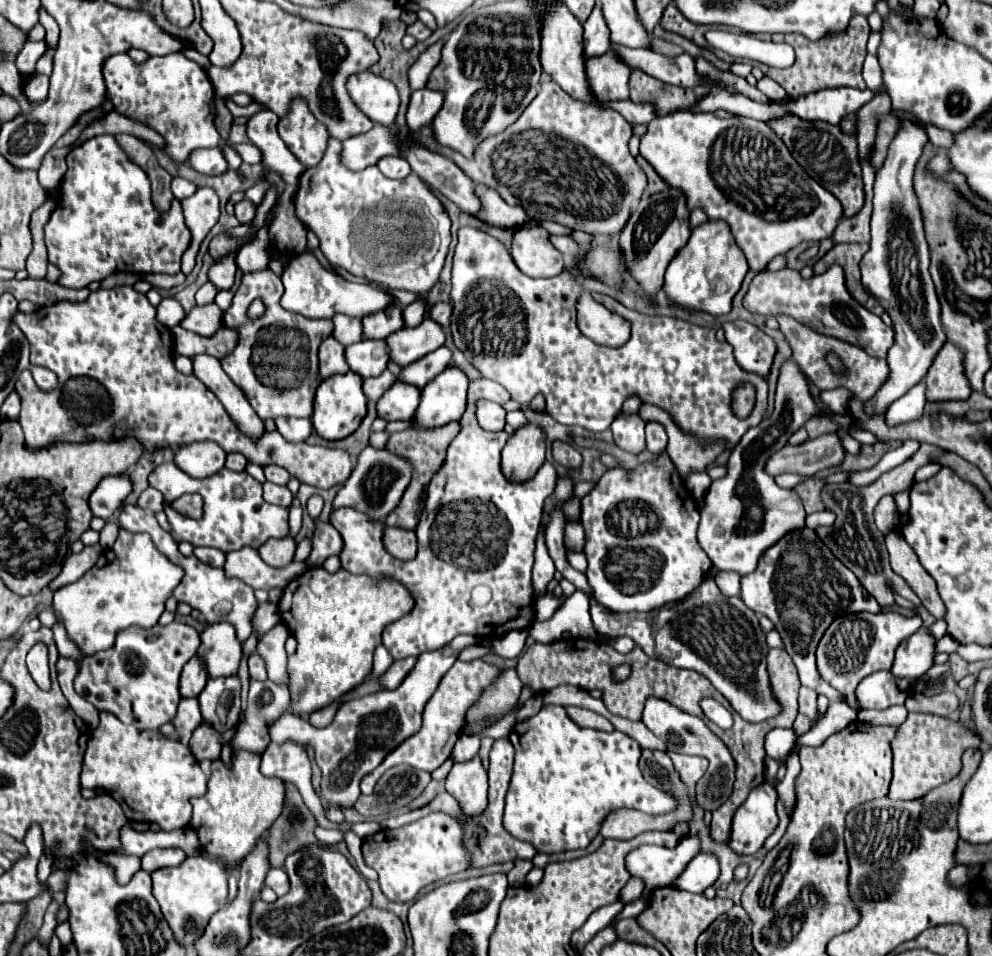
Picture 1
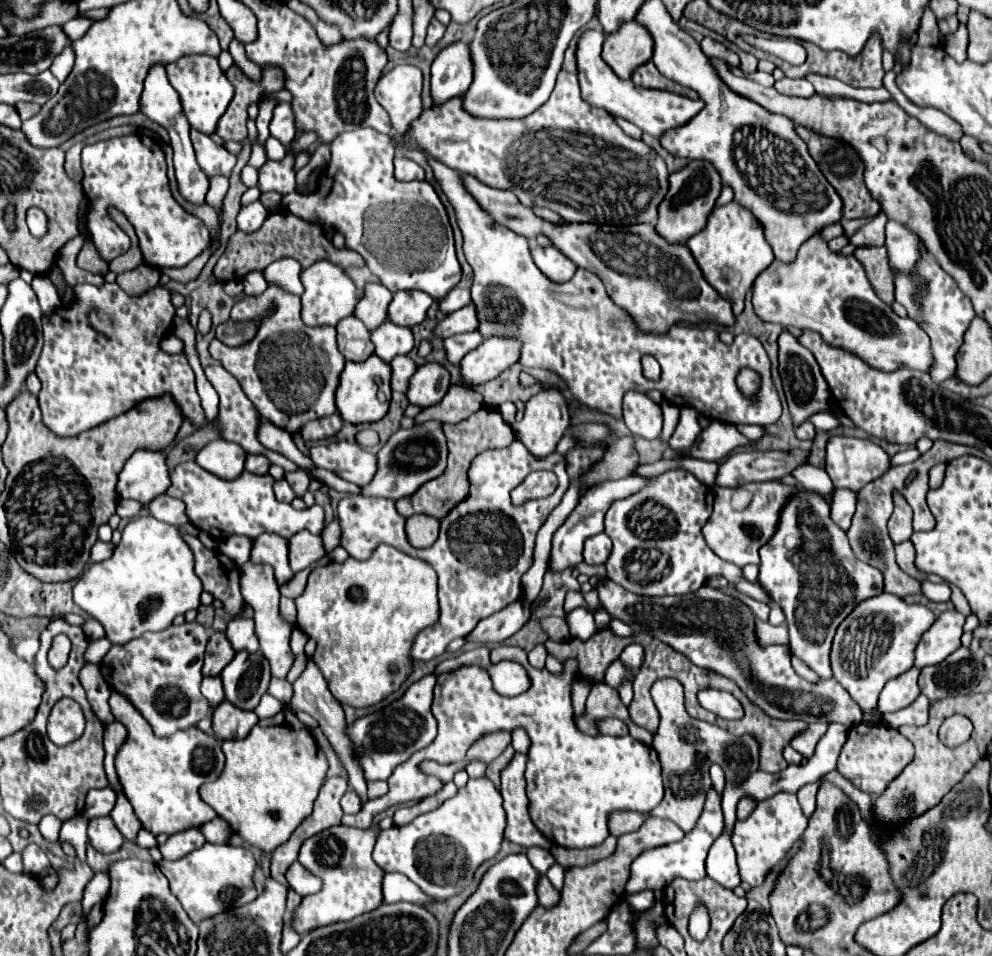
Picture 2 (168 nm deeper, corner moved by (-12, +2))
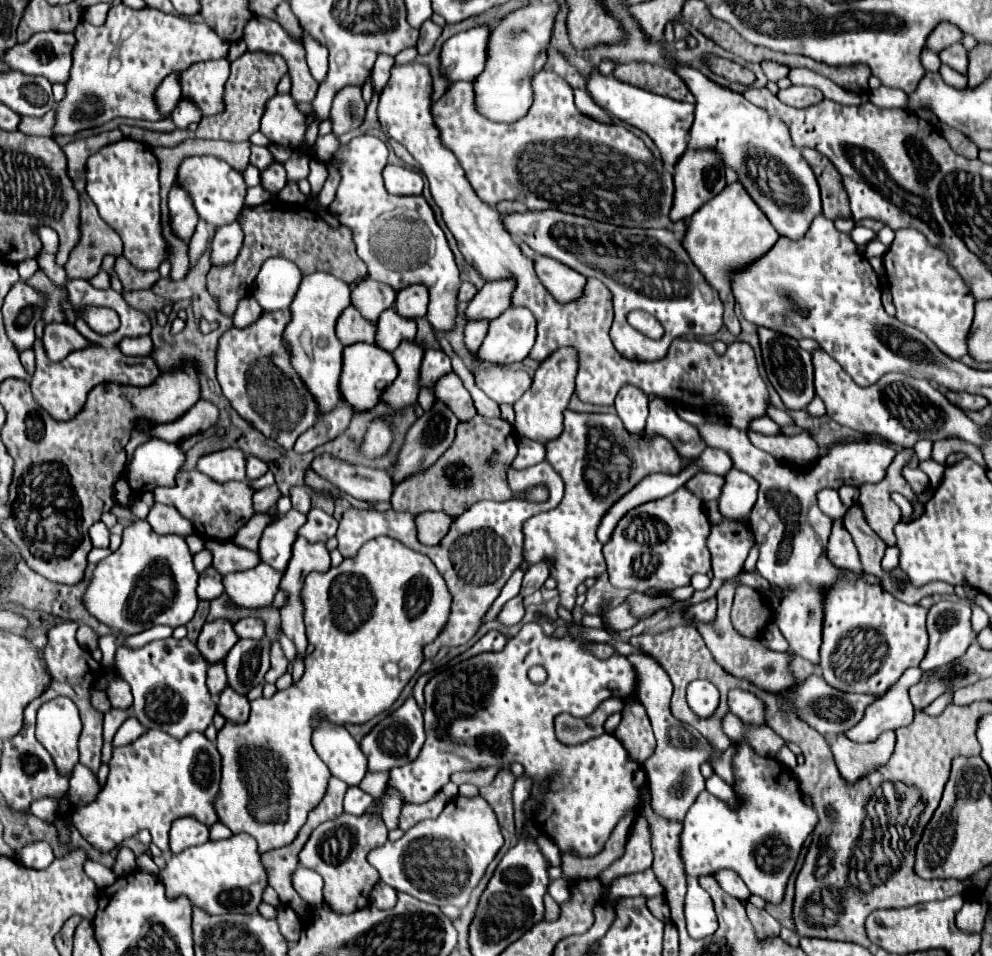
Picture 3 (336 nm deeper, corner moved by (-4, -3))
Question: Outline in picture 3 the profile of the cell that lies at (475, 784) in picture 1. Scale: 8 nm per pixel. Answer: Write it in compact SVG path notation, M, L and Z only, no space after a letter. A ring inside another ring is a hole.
M457 796L445 806L439 818L423 820L421 824L415 824L413 828L409 828L405 836L399 838L397 842L387 840L383 846L371 850L369 862L377 868L381 880L399 892L405 892L427 904L437 904L437 906L453 904L457 908L463 908L469 902L473 888L483 878L487 866L491 864L491 860L495 858L501 846L503 846L503 836L501 836L501 828L493 808L481 796L477 798Z

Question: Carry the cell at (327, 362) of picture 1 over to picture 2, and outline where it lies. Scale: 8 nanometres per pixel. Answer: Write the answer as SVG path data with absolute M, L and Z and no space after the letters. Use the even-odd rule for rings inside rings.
M347 317L337 323L337 347L347 361L365 361L373 353L367 327L357 317Z

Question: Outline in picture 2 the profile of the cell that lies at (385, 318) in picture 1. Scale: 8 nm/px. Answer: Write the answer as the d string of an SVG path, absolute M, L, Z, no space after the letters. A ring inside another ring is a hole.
M397 291L387 311L387 321L401 327L415 327L425 319L427 309L431 307L433 297L423 291Z

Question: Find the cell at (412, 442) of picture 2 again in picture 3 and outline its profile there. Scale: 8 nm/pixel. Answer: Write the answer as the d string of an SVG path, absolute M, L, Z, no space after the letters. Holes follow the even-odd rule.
M435 400L433 402L433 408L427 410L407 432L405 436L405 444L401 448L401 454L399 454L399 462L395 466L395 472L393 472L393 480L395 482L401 482L405 480L407 476L411 476L413 472L423 472L427 470L453 442L455 438L455 426L459 424L457 416L441 402L441 400Z

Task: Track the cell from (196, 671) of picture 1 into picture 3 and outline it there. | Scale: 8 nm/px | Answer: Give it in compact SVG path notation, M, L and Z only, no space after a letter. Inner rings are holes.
M219 618L213 622L207 622L199 634L197 648L205 656L207 662L215 664L227 656L227 652L237 644L239 636L233 632L233 622Z

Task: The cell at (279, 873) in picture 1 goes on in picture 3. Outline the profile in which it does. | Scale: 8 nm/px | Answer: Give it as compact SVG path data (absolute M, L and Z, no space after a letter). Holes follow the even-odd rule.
M297 868L293 874L293 886L303 900L307 900L315 910L323 908L323 880L317 872L309 868Z

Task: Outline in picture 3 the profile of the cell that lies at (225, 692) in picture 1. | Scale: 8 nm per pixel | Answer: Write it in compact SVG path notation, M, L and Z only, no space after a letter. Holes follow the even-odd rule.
M271 638L261 640L239 640L225 658L229 686L241 694L247 694L253 686L263 682L269 670Z

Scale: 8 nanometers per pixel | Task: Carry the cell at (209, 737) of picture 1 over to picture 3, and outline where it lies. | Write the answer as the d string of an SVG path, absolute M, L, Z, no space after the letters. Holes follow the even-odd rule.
M225 688L221 692L219 698L219 712L229 720L229 722L237 722L243 724L245 718L249 716L249 700L247 696L241 696L239 692L233 692L233 688Z

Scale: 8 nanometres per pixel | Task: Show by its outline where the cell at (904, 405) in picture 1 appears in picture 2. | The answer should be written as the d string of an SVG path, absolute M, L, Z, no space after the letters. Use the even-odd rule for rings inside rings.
M929 253L923 255L923 259L917 265L917 273L921 277L925 277L927 283L929 283L929 291L927 291L927 295L925 295L925 299L921 303L921 311L915 307L915 303L911 299L911 295L915 291L915 285L911 283L909 277L901 275L901 277L895 279L897 281L895 283L895 299L907 309L911 319L921 323L923 331L929 335L929 339L931 339L931 355L933 355L933 365L929 369L929 375L939 385L945 379L953 377L953 373L955 373L955 365L957 365L955 363L955 353L963 343L963 333L967 331L971 319L975 317L975 311L973 311L971 301L959 291L955 281L939 267L939 263L933 259L933 255L929 255Z

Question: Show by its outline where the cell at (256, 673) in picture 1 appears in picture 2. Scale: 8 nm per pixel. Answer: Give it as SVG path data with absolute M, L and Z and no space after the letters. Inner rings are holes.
M245 563L241 567L241 595L243 599L253 607L253 621L255 621L255 635L259 639L259 651L265 655L265 659L271 665L271 675L273 677L287 677L291 663L293 663L293 653L289 649L289 637L293 631L293 625L283 619L279 611L279 587L273 577L273 569L269 565L253 565Z

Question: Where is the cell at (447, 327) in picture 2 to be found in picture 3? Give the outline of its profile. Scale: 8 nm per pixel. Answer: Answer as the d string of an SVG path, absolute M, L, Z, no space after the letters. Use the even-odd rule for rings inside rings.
M501 278L501 280L487 282L475 294L475 298L469 302L469 308L465 312L467 318L469 320L479 320L479 318L493 320L493 318L497 318L499 314L503 314L511 306L513 288L517 288L515 278Z

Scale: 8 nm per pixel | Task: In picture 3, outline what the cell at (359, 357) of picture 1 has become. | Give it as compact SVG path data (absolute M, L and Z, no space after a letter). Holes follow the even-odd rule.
M387 308L377 320L377 344L387 352L393 352L401 340L413 340L415 334L415 318L405 318L395 308Z

